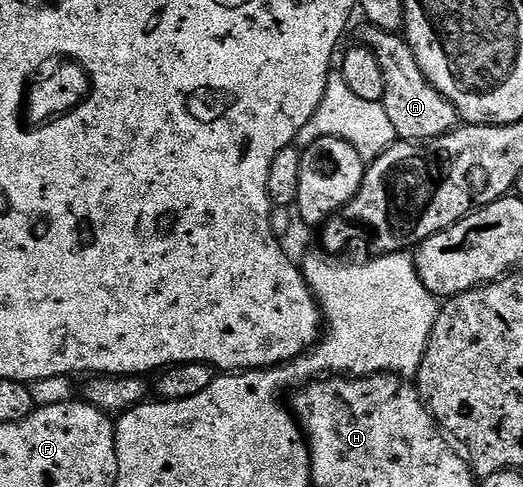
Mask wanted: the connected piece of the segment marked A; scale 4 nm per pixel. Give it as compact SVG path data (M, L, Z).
M363 25L358 42L368 47L373 57L377 57L381 73L385 73L385 97L382 104L400 140L426 141L455 130L460 122L459 114L455 112L453 104L429 82L425 73L421 73L421 65L417 65L417 57L413 57L413 49L402 34Z

